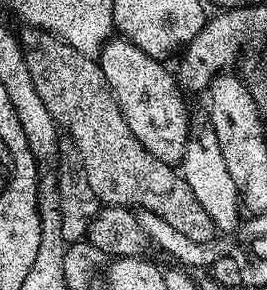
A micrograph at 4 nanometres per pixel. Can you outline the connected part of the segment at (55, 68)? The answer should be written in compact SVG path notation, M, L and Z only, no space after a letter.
M27 27L22 31L23 54L27 57L37 95L41 95L41 101L49 107L55 124L75 144L83 173L100 202L104 206L122 205L153 212L174 230L195 241L205 242L216 237L213 219L205 215L201 203L197 203L197 195L189 191L189 183L185 183L182 172L149 155L133 131L129 131L129 123L125 123L125 115L121 115L121 107L109 83L105 83L98 60L81 55L77 47L69 47L69 43L44 29Z

